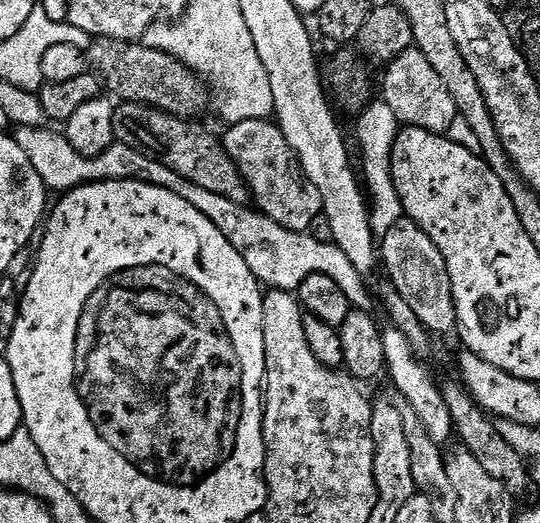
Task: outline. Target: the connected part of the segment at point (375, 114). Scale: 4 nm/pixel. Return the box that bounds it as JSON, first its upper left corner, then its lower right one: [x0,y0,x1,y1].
[359,101,404,237]

